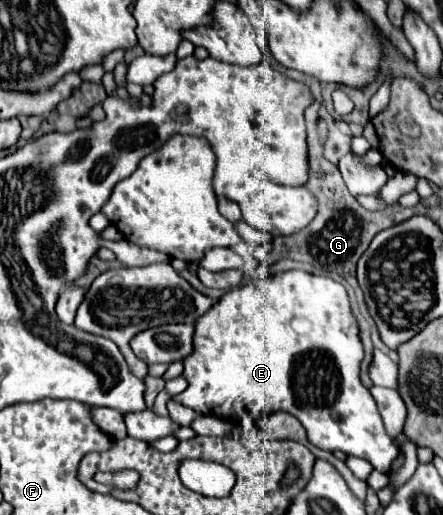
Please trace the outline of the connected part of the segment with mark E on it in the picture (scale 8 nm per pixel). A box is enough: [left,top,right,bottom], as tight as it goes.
[173,271,399,473]

